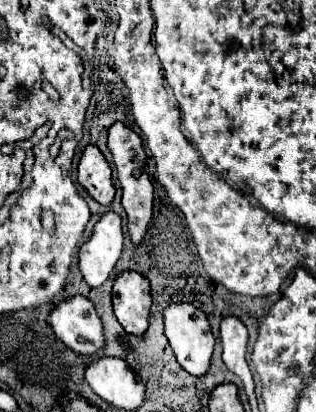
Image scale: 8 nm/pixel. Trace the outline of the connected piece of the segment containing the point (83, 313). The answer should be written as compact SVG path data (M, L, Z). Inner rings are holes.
M76 294L62 300L48 316L48 324L54 334L78 354L96 354L104 348L102 322L96 314L94 304Z

